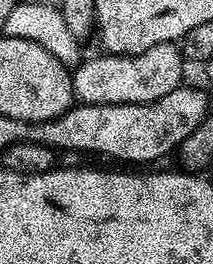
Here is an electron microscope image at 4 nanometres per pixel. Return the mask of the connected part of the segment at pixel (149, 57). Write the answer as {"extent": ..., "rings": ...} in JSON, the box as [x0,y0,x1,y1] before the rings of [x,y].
{"extent":[73,42,185,104],"rings":[[[175,42],[166,44],[154,44],[136,56],[116,56],[114,54],[102,54],[92,60],[84,59],[73,72],[75,95],[85,104],[144,104],[153,102],[157,98],[165,98],[173,90],[177,90],[184,83],[183,64],[185,57],[180,45]]]}

